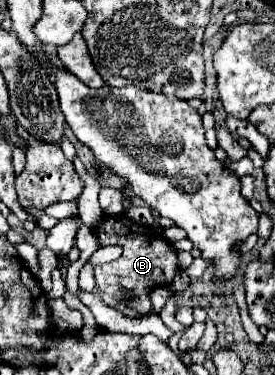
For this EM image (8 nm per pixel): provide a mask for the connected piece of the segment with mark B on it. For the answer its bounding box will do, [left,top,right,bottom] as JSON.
[95,215,179,315]

